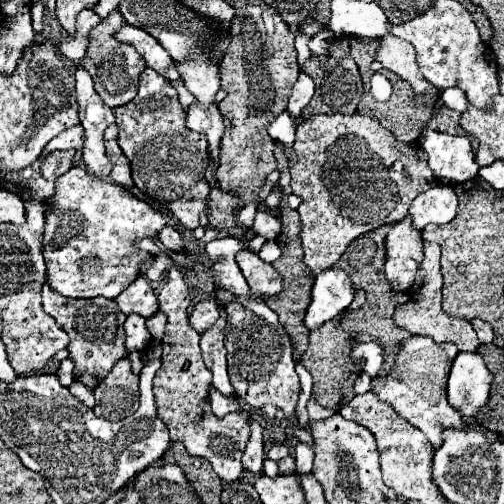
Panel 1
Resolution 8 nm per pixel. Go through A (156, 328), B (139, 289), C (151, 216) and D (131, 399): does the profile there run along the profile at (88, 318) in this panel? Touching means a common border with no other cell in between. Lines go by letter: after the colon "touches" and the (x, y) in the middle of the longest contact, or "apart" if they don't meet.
A: apart
B: touches (119, 308)
C: touches (77, 297)
D: touches (110, 370)

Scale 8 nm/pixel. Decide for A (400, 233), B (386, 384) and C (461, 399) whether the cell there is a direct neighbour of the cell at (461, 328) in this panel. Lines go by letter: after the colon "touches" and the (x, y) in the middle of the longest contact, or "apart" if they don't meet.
A: touches (419, 266)
B: touches (439, 342)
C: touches (469, 351)

